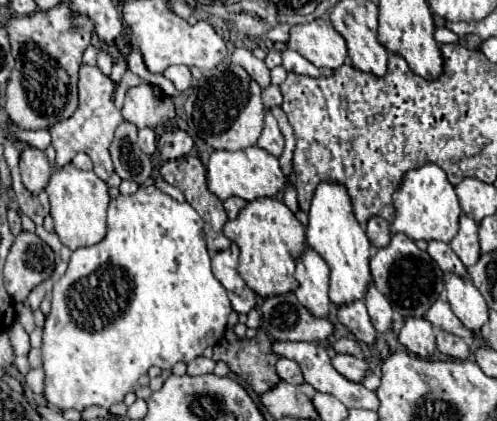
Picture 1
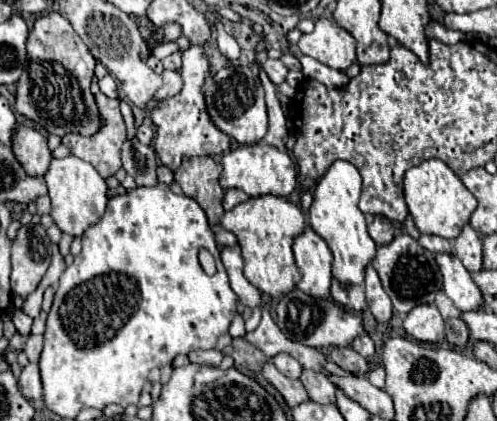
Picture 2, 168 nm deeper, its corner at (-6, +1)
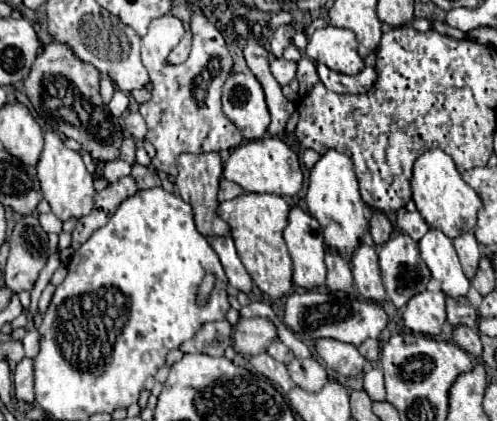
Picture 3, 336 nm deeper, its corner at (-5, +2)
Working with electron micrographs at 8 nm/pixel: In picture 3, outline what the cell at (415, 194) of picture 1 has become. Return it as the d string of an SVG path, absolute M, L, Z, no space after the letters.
M441 149L425 151L413 167L413 179L411 179L413 199L417 203L417 211L427 221L429 227L441 229L447 237L459 237L463 231L473 231L477 223L477 211L481 209L479 195L463 181L459 175L453 159L443 153Z

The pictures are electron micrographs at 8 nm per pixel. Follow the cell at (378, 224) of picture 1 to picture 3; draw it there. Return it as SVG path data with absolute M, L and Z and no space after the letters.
M373 211L373 217L369 221L369 231L371 231L373 243L379 247L385 241L389 241L389 237L393 233L393 225L391 225L391 221L381 211Z

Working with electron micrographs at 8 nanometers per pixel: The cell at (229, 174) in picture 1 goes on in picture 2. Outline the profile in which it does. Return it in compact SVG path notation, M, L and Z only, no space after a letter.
M260 140L258 144L238 146L224 154L220 186L224 190L230 190L230 188L244 190L250 198L256 198L262 194L288 196L296 188L296 166L294 166L292 158L288 156L288 152L268 146L264 140Z

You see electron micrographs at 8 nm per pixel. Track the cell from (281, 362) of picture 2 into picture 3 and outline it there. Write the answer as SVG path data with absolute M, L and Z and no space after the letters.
M279 339L277 341L273 341L271 345L269 345L269 349L267 349L267 353L271 355L271 357L275 357L277 361L281 361L281 363L289 363L295 355L293 355L293 351L287 347L287 345L283 345Z

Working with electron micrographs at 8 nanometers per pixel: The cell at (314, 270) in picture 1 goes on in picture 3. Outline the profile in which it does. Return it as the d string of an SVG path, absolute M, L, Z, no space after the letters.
M293 205L287 215L283 239L293 259L293 283L301 289L321 287L325 283L325 241L315 217Z

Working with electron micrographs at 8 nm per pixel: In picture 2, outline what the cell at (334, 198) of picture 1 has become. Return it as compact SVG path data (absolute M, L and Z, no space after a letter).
M336 160L328 168L328 172L318 180L316 190L314 190L314 202L308 212L312 230L326 240L328 248L334 254L332 274L338 282L342 282L342 286L362 284L366 266L376 256L376 244L370 238L366 230L364 214L358 208L360 192L362 192L362 176L356 170L356 166L344 160Z

